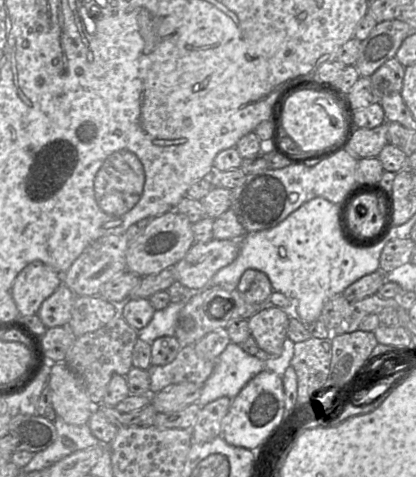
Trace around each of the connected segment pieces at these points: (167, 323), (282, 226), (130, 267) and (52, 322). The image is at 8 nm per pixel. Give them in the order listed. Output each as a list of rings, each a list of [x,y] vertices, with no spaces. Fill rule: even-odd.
[[[185,301],[170,302],[164,309],[155,310],[152,319],[144,328],[137,330],[138,339],[152,343],[163,336],[174,336],[180,311]]]
[[[316,197],[305,202],[289,214],[276,226],[256,232],[246,233],[240,239],[240,249],[236,259],[220,269],[211,279],[209,285],[237,288],[242,274],[247,269],[256,269],[267,275],[273,291],[285,294],[292,303],[288,308],[281,308],[289,315],[296,315],[308,324],[320,318],[326,302],[339,296],[352,283],[361,277],[379,270],[380,254],[387,239],[369,247],[358,247],[350,243],[341,223],[341,206],[323,198]]]
[[[174,210],[154,217],[140,235],[129,241],[126,270],[143,277],[174,266],[195,243],[192,225],[185,216]]]
[[[61,284],[51,296],[43,301],[37,314],[47,329],[67,326],[75,297],[66,285]]]

